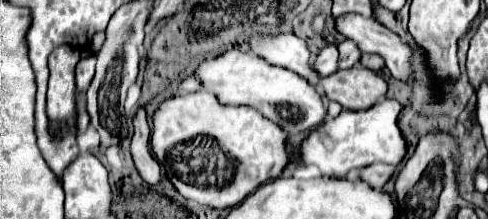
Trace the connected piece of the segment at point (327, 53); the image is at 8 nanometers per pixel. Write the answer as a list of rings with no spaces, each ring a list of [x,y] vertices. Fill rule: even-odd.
[[[329,45],[325,49],[321,49],[319,55],[315,55],[313,59],[313,69],[321,75],[321,77],[327,77],[331,75],[333,71],[337,71],[337,61],[339,55],[337,55],[337,47],[335,45]]]

